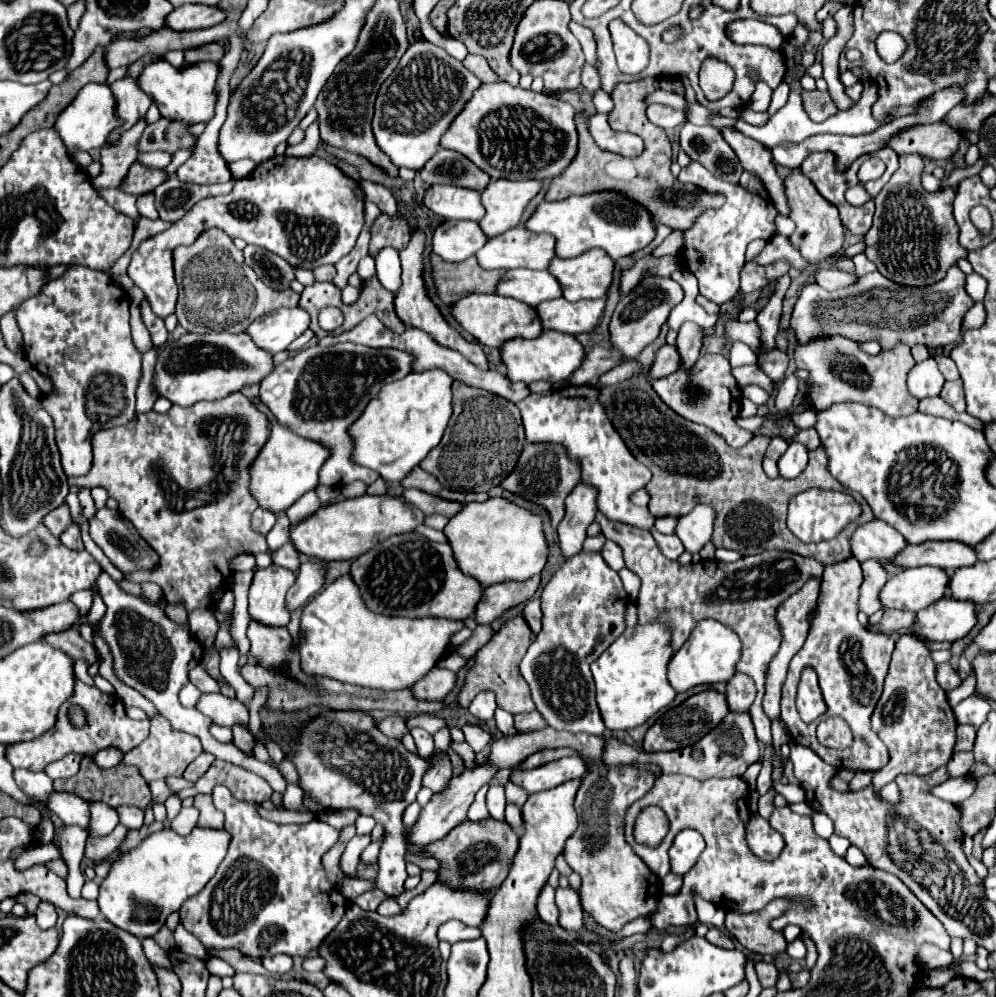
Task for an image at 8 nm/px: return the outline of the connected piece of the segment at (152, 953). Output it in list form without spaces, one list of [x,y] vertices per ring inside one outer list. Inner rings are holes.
[[[153,938],[143,939],[142,945],[144,953],[151,963],[172,971],[173,964],[169,959],[168,953],[165,952]]]

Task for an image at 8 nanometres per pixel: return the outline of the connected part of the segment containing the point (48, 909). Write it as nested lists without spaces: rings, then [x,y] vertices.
[[[42,901],[36,909],[36,921],[40,925],[40,929],[52,929],[56,925],[56,909],[52,903]]]

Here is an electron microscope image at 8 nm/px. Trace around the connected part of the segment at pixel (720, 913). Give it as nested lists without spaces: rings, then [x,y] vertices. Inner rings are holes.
[[[694,892],[694,901],[698,914],[698,921],[717,928],[724,927],[724,908],[702,899],[699,893]]]

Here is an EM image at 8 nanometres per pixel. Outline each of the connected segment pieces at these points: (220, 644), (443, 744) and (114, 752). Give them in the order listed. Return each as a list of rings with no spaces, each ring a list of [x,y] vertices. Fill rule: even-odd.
[[[225,621],[218,630],[214,642],[214,648],[218,652],[220,651],[220,649],[223,649],[224,647],[236,647],[236,643],[234,643],[234,640],[232,639],[229,633],[229,629],[230,623],[228,621]]]
[[[444,727],[444,729],[440,729],[438,733],[434,733],[434,743],[436,743],[436,749],[438,749],[438,751],[448,751],[448,747],[450,747],[450,743],[452,743],[450,729]]]
[[[106,747],[94,755],[94,761],[100,767],[116,767],[122,761],[122,757],[124,757],[124,753],[118,747]]]

